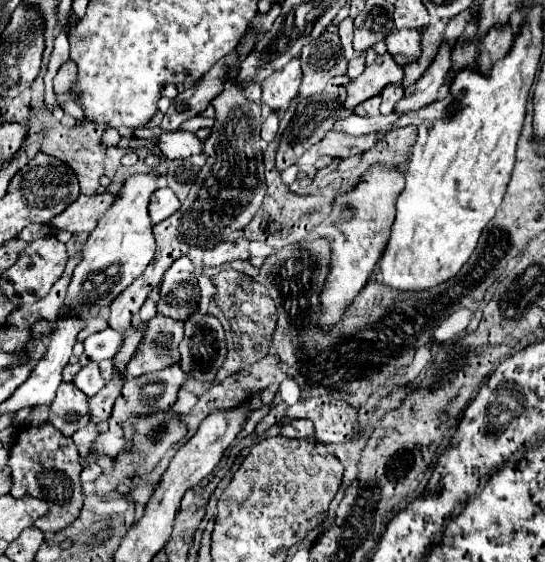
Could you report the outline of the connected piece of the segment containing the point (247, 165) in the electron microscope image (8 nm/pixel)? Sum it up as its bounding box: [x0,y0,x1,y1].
[109,79,265,331]

